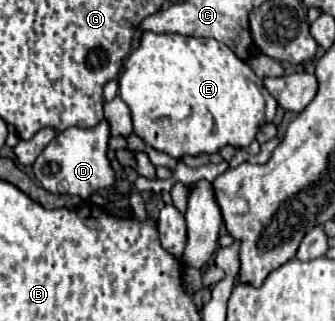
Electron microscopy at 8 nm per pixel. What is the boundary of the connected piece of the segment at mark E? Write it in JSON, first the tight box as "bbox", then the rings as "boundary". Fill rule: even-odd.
{"bbox":[119,32,279,158],"boundary":[[[145,32],[141,36],[141,46],[129,54],[125,72],[119,78],[119,96],[131,108],[133,132],[149,146],[165,150],[173,158],[179,158],[181,154],[197,156],[201,152],[215,154],[227,144],[249,146],[255,140],[257,130],[273,122],[279,108],[263,80],[253,74],[253,68],[225,44],[215,38],[189,38],[181,34],[155,32]]]}

